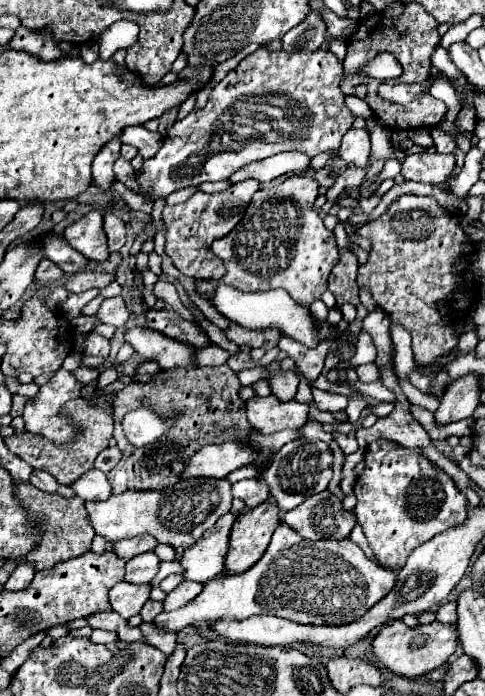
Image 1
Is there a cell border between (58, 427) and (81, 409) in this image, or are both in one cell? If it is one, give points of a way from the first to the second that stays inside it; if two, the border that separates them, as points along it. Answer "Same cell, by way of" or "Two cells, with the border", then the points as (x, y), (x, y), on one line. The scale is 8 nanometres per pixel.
Two cells, with the border (66, 415), (70, 417), (75, 424)

